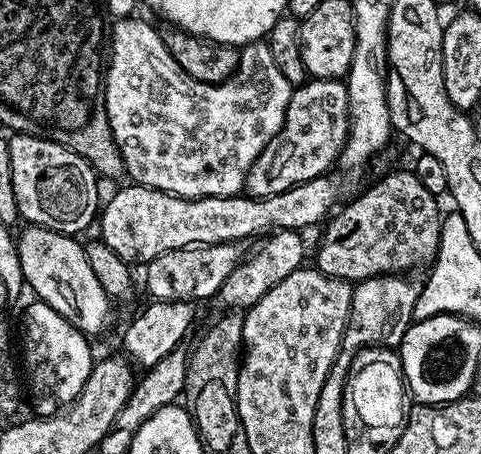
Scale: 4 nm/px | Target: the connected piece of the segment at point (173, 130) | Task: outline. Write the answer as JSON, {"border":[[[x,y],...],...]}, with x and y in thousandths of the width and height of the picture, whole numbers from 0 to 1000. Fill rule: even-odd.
{"border":[[[287,35],[243,42],[235,55],[237,66],[233,57],[225,75],[225,143],[216,154],[216,196],[220,200],[225,273],[233,282],[233,300],[249,326],[249,344],[262,363],[260,381],[272,383],[279,390],[272,394],[285,407],[312,410],[320,419],[339,419],[376,436],[501,430],[524,361],[576,304],[582,282],[590,273],[590,256],[599,247],[599,220],[607,205],[603,181],[590,176],[590,159],[582,159],[582,150],[574,150],[574,132],[565,132],[559,90],[514,93],[509,101],[501,104],[499,141],[482,170],[457,185],[424,185],[416,176],[399,176],[399,167],[391,167],[383,159],[383,150],[374,150],[374,141],[366,141],[366,132],[358,132],[358,115],[349,115],[349,106],[341,106],[335,73],[326,64],[318,66],[308,51],[293,48]]]}

